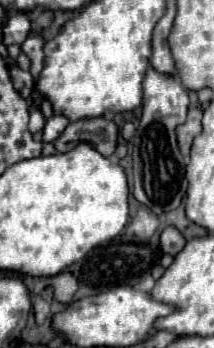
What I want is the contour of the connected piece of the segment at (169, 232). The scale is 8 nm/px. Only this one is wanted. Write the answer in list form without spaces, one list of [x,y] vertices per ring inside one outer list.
[[[166,226],[162,230],[162,234],[160,234],[160,248],[162,248],[162,252],[176,256],[184,248],[184,244],[186,244],[184,236],[174,226]]]

